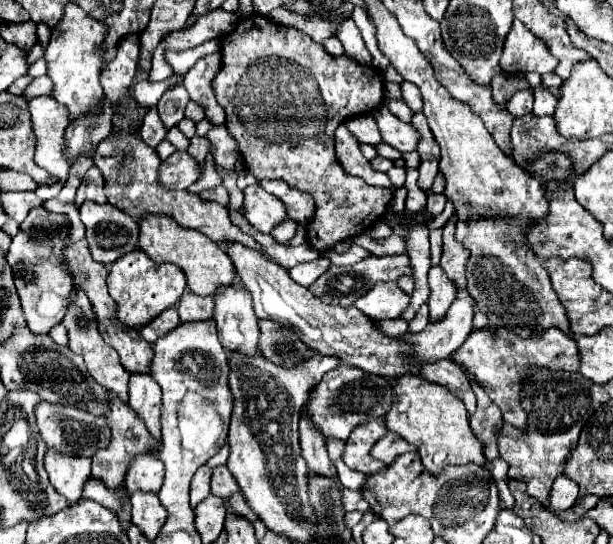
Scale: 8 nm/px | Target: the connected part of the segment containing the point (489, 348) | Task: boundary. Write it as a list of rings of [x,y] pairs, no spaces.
[[[498,326],[486,330],[472,330],[462,344],[452,354],[452,360],[462,368],[468,378],[474,378],[490,396],[490,400],[500,408],[504,422],[526,428],[526,414],[520,408],[520,382],[526,376],[528,366],[546,366],[554,370],[576,372],[578,370],[578,346],[558,328],[548,328],[542,334],[530,338],[518,338],[514,332]]]

